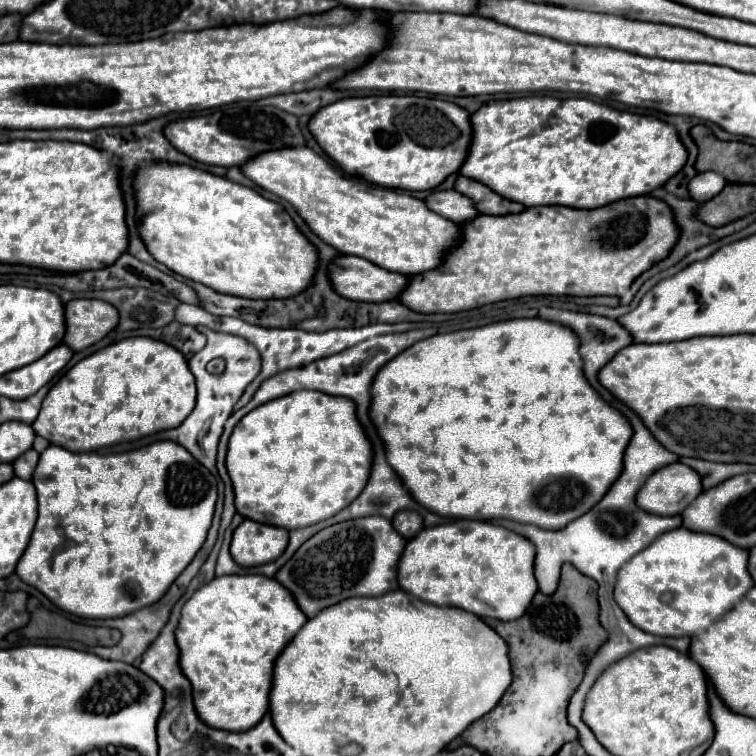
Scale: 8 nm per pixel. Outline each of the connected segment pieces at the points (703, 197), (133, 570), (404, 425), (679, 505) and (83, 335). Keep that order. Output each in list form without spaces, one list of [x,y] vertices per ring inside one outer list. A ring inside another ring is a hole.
[[[705,171],[705,173],[699,173],[691,179],[689,183],[689,193],[695,201],[709,201],[711,197],[715,197],[717,193],[723,191],[723,187],[727,185],[727,179],[721,175],[721,173],[715,173],[715,171]]]
[[[157,441],[153,445],[147,445],[143,449],[143,455],[137,455],[131,461],[131,455],[95,455],[95,453],[71,453],[57,445],[49,445],[37,463],[37,469],[33,473],[33,485],[37,489],[37,503],[39,503],[39,517],[35,523],[35,529],[31,533],[29,545],[19,559],[15,573],[21,581],[41,591],[53,605],[57,605],[61,611],[85,617],[85,619],[113,619],[121,617],[125,613],[133,613],[141,607],[157,603],[169,585],[179,577],[179,573],[191,563],[195,553],[201,549],[207,531],[211,527],[215,501],[217,501],[217,481],[215,477],[201,465],[201,477],[199,477],[199,461],[195,457],[189,457],[181,445],[173,445],[173,441]]]
[[[543,319],[501,321],[417,341],[393,357],[393,361],[389,361],[389,365],[381,367],[377,373],[371,385],[369,417],[385,445],[387,463],[399,475],[409,495],[417,499],[417,503],[427,511],[455,519],[511,519],[519,523],[531,523],[541,529],[561,529],[601,501],[601,497],[609,491],[609,485],[613,485],[617,479],[617,473],[621,473],[621,453],[625,453],[625,445],[631,437],[631,429],[625,425],[627,419],[617,409],[607,405],[589,383],[585,383],[585,375],[581,373],[581,355],[577,353],[577,337],[573,337],[573,333],[569,333],[569,329],[563,325]]]
[[[669,463],[649,475],[635,501],[653,515],[681,515],[701,491],[701,477],[695,471],[683,463]]]
[[[73,299],[65,305],[65,319],[67,319],[67,333],[63,343],[69,345],[73,351],[83,351],[93,343],[101,341],[109,331],[113,331],[119,323],[119,311],[101,299]]]

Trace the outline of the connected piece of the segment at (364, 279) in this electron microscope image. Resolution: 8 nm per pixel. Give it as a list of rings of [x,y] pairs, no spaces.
[[[345,255],[345,257],[339,257],[331,265],[331,283],[333,283],[335,291],[341,293],[347,299],[365,301],[365,303],[383,303],[383,301],[397,299],[399,293],[407,287],[409,277],[407,275],[401,275],[401,273],[387,271],[383,267],[377,267],[375,263],[371,263],[371,261],[363,259],[363,257]]]

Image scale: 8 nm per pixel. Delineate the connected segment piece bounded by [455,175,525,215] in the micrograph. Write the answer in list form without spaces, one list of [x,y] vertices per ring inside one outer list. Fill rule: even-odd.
[[[459,175],[455,181],[455,189],[467,197],[471,197],[479,209],[479,213],[487,213],[487,215],[509,215],[509,213],[521,213],[525,207],[517,201],[505,199],[499,193],[495,193],[493,189],[489,189],[487,185]]]

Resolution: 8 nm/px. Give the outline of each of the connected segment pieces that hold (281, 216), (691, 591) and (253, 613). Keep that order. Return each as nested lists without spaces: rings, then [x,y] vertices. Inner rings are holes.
[[[141,165],[137,179],[135,179],[135,191],[137,191],[137,211],[141,215],[141,237],[147,245],[147,249],[151,251],[151,255],[167,265],[171,271],[179,273],[185,279],[191,279],[195,283],[203,283],[219,293],[229,293],[229,295],[237,295],[237,297],[245,297],[245,299],[289,299],[295,297],[303,291],[307,291],[313,285],[313,277],[317,273],[317,265],[319,265],[319,253],[317,247],[299,231],[299,227],[295,225],[295,221],[291,219],[291,215],[275,201],[265,199],[263,195],[259,195],[255,189],[227,181],[223,177],[211,175],[207,171],[201,169],[193,169],[193,167],[185,167],[185,165]]]
[[[679,527],[657,537],[647,549],[637,553],[617,571],[613,597],[627,619],[641,631],[661,637],[693,637],[729,613],[729,609],[733,609],[733,605],[737,605],[751,587],[753,583],[749,581],[749,573],[745,573],[745,549],[733,549],[733,545],[725,545],[721,537],[713,537],[709,533],[689,533]]]
[[[223,575],[205,583],[183,605],[181,619],[175,629],[179,647],[179,667],[193,687],[193,705],[197,717],[215,729],[245,731],[251,729],[269,709],[269,689],[273,663],[281,649],[295,637],[297,629],[307,617],[293,605],[293,597],[277,585],[277,581],[263,575]]]

